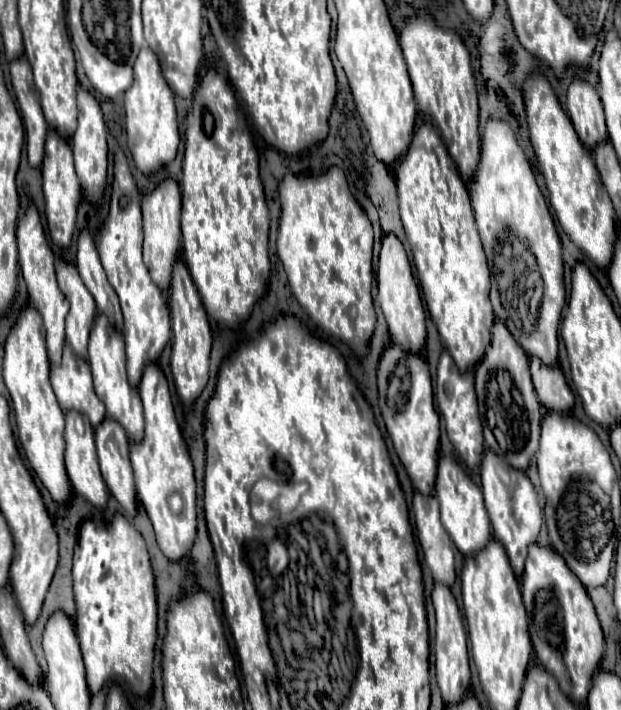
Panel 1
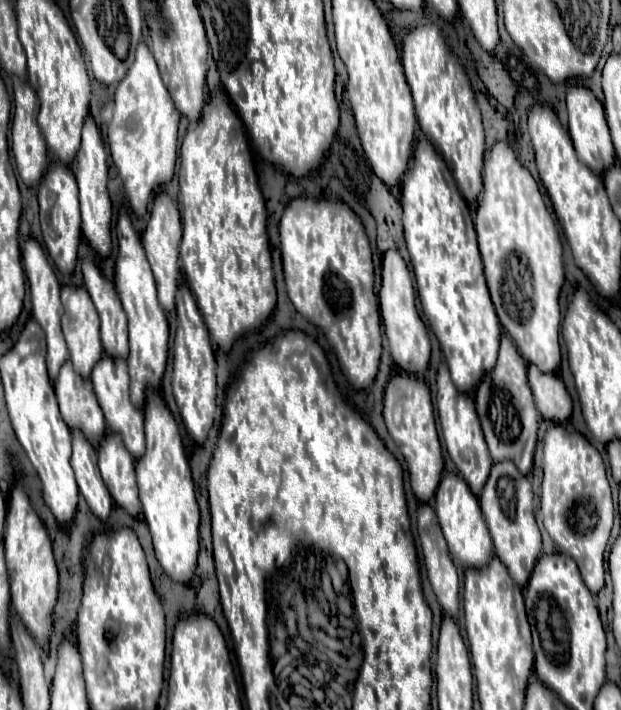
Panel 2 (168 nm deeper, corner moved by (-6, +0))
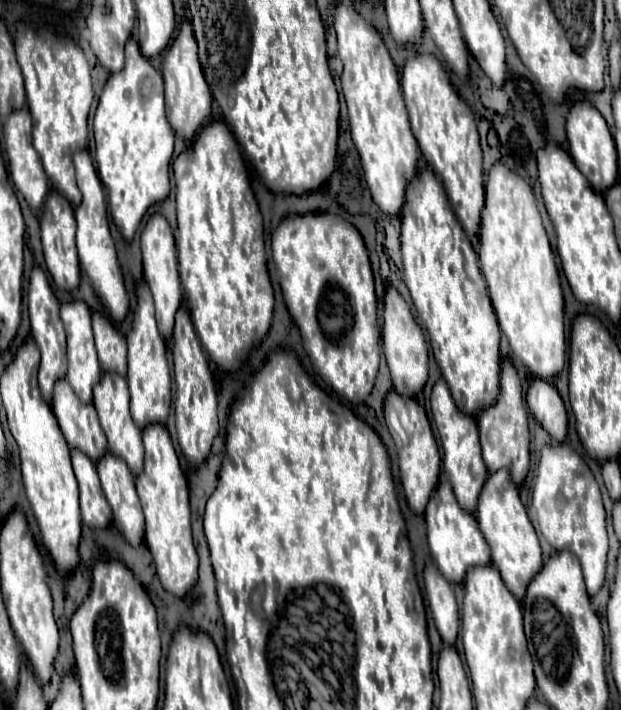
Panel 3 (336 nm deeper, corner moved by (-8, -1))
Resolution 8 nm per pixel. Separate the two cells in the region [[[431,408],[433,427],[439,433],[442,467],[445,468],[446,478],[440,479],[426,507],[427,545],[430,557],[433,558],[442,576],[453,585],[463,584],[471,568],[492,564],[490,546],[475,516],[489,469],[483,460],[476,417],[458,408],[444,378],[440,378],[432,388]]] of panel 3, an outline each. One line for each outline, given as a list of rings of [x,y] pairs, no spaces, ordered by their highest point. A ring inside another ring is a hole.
[[[440,378],[432,388],[431,408],[433,427],[439,433],[438,441],[442,449],[444,475],[453,485],[454,494],[462,509],[475,514],[480,493],[489,475],[489,469],[483,460],[476,417],[458,408],[444,378]]]
[[[446,478],[440,479],[425,511],[427,545],[430,557],[440,573],[452,584],[464,582],[467,572],[477,566],[491,565],[493,556],[482,533],[476,516],[462,509],[454,494],[453,485]]]

